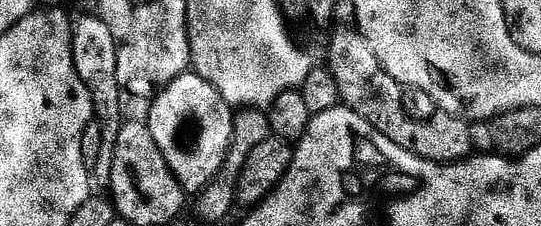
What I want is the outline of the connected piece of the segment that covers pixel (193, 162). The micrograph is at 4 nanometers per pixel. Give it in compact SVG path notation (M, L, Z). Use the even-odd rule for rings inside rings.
M194 72L173 76L164 85L165 89L155 94L152 118L147 118L146 124L173 174L185 186L203 187L215 179L224 165L236 133L236 117L233 106L221 95L219 88Z

